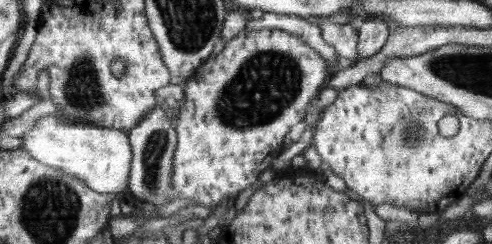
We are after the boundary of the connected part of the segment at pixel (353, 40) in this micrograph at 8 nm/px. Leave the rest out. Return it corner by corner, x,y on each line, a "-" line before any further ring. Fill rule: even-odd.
320,21
318,25
322,28
323,38
337,53
348,59
360,60
358,53
359,28
357,24
334,24
330,21

